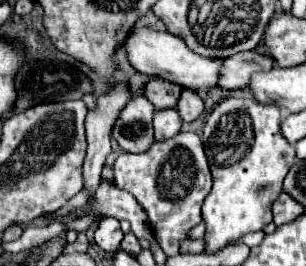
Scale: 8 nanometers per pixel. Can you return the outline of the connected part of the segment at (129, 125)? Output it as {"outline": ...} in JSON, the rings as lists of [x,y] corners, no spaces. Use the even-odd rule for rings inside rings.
{"outline":[[[146,97],[132,99],[114,123],[112,137],[124,151],[144,153],[154,143],[152,133],[154,105]]]}

